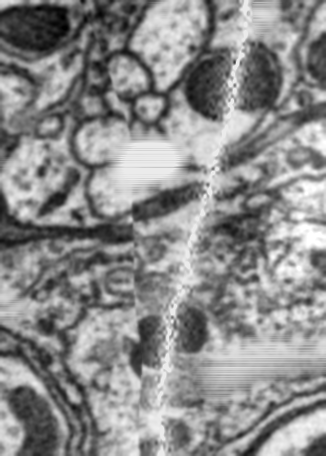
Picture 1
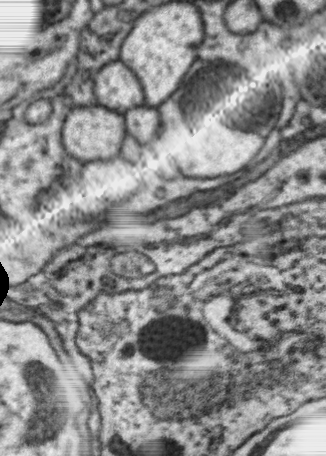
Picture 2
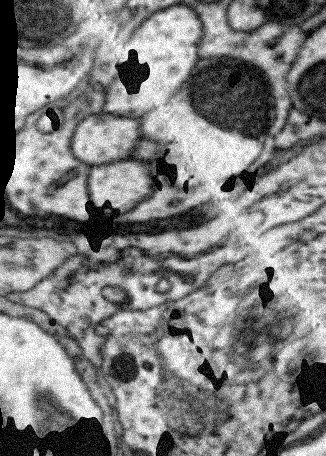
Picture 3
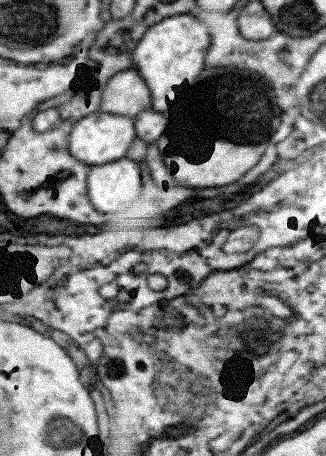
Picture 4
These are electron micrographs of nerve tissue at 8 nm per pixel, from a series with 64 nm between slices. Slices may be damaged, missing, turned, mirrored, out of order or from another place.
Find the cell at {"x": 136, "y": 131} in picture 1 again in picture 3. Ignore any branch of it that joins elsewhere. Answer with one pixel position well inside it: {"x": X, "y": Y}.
{"x": 146, "y": 151}

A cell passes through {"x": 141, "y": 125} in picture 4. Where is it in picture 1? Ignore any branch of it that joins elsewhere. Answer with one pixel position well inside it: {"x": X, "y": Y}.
{"x": 149, "y": 108}

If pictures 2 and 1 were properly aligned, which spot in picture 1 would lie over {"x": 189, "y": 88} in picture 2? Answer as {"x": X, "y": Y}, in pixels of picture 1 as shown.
{"x": 196, "y": 80}

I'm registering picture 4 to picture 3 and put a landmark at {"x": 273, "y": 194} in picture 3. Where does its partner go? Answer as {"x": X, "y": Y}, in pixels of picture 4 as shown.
{"x": 272, "y": 203}

